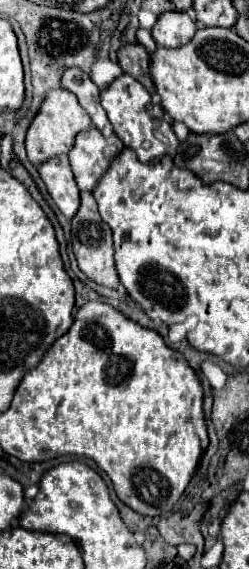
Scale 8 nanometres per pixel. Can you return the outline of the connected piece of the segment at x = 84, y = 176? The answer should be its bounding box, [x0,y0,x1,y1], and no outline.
[69,126,123,190]

